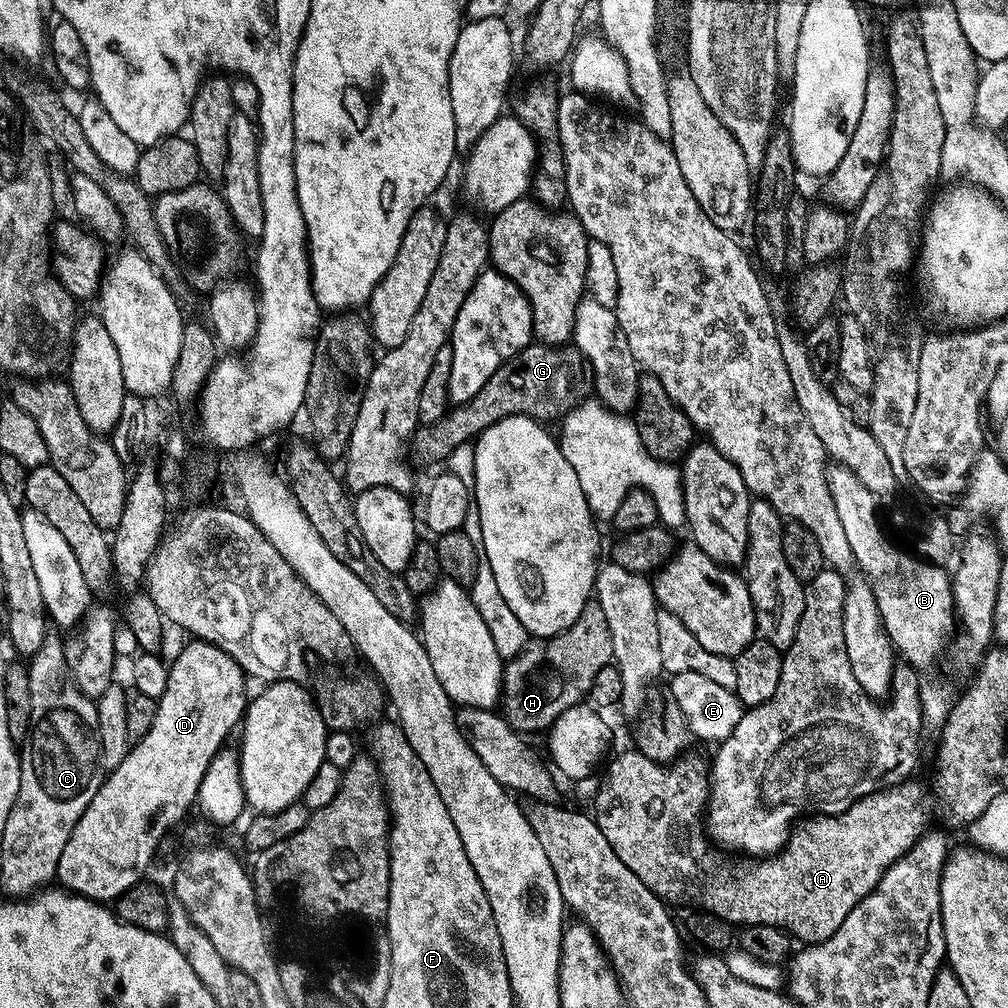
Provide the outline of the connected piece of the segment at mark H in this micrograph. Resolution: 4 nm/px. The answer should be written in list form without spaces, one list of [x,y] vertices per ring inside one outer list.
[[[589,602],[569,628],[556,636],[532,638],[504,666],[502,712],[521,734],[545,731],[570,706],[581,703],[591,693],[592,683],[602,666],[612,663],[610,625],[597,602]]]

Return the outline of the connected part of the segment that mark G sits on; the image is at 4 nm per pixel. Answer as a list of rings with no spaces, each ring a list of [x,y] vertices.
[[[533,342],[525,346],[518,354],[514,354],[514,358],[506,361],[501,368],[494,370],[494,374],[490,374],[486,386],[482,386],[482,390],[478,390],[478,394],[474,394],[474,398],[470,398],[465,404],[449,407],[438,423],[417,427],[410,441],[411,459],[413,461],[416,459],[420,464],[436,464],[439,460],[441,463],[456,446],[468,441],[475,441],[481,432],[485,432],[490,426],[494,426],[494,422],[498,422],[502,418],[531,416],[534,420],[549,422],[548,420],[554,419],[555,416],[557,418],[563,417],[565,413],[571,411],[573,407],[584,400],[589,392],[590,369],[588,361],[584,359],[584,355],[580,351],[574,346]]]

